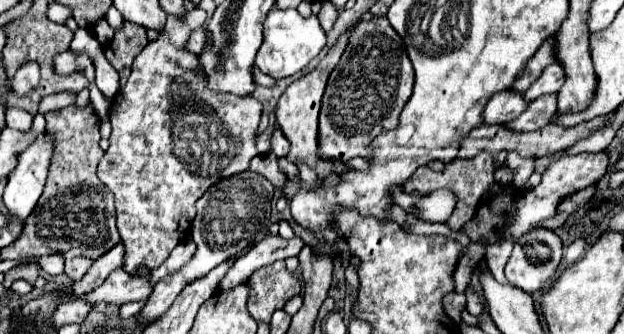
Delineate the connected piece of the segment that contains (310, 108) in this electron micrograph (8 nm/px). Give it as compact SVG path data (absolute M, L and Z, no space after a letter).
M353 22L347 32L343 36L339 36L339 40L329 48L329 52L325 54L325 58L319 62L319 66L305 74L303 78L295 80L279 98L277 102L277 124L281 128L281 132L285 134L285 138L291 142L291 152L289 152L289 162L305 162L309 164L311 168L315 168L315 172L319 176L329 176L329 172L335 170L335 162L331 160L319 160L317 156L317 116L319 116L319 108L321 108L321 96L323 96L323 90L325 90L325 84L327 84L327 78L333 70L333 66L339 62L341 54L345 52L347 44L349 44L349 34L353 30L357 22Z

